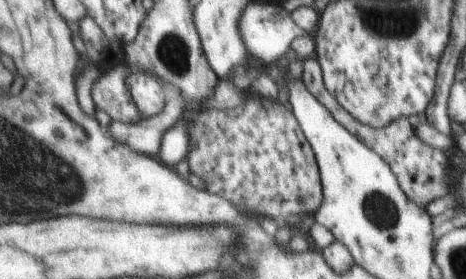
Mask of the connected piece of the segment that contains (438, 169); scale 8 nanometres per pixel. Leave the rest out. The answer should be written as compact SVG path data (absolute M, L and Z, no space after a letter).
M317 57L304 60L304 74L301 77L309 91L325 104L325 107L332 111L332 114L342 123L350 132L355 134L373 148L380 156L382 156L388 164L396 172L397 179L400 180L400 186L403 188L403 181L407 181L407 177L413 177L413 181L417 181L413 187L415 191L415 199L413 201L421 201L417 197L423 197L423 193L427 193L429 197L437 199L449 193L449 177L447 177L447 167L449 167L450 159L447 159L447 153L440 149L433 149L426 144L415 132L410 118L399 118L395 122L391 122L387 127L374 128L368 124L364 124L356 117L353 117L336 98L328 90L324 82L324 71Z

